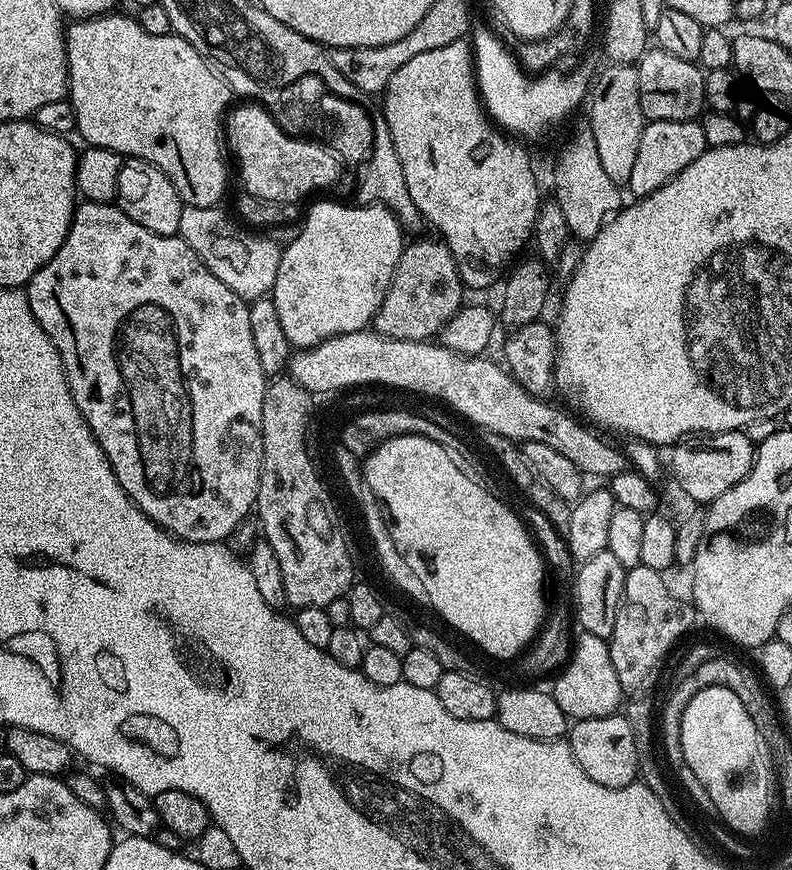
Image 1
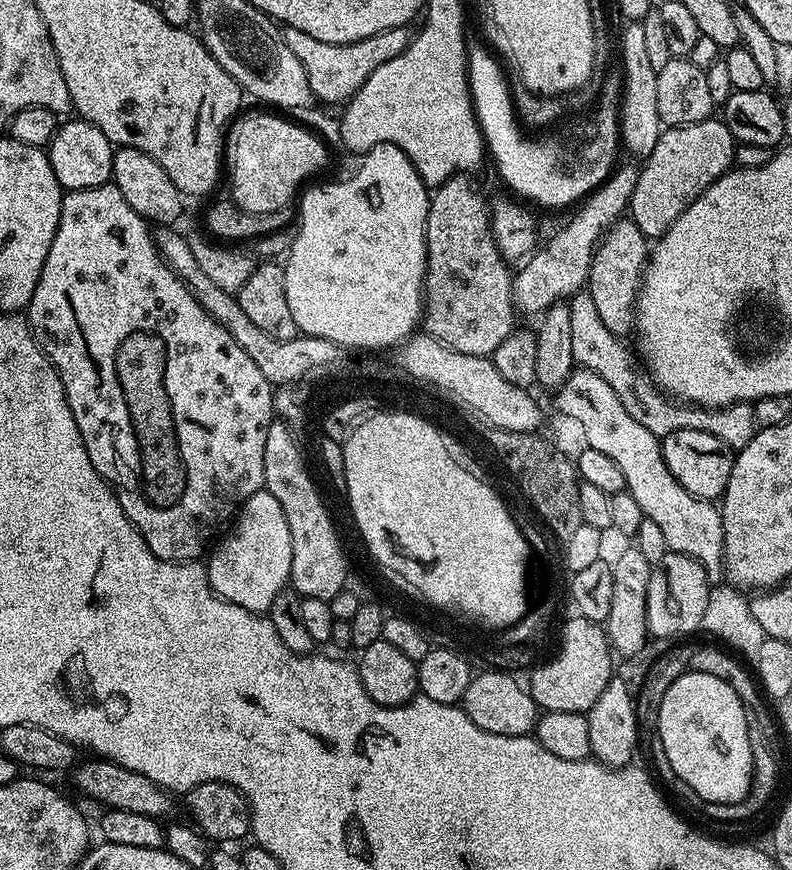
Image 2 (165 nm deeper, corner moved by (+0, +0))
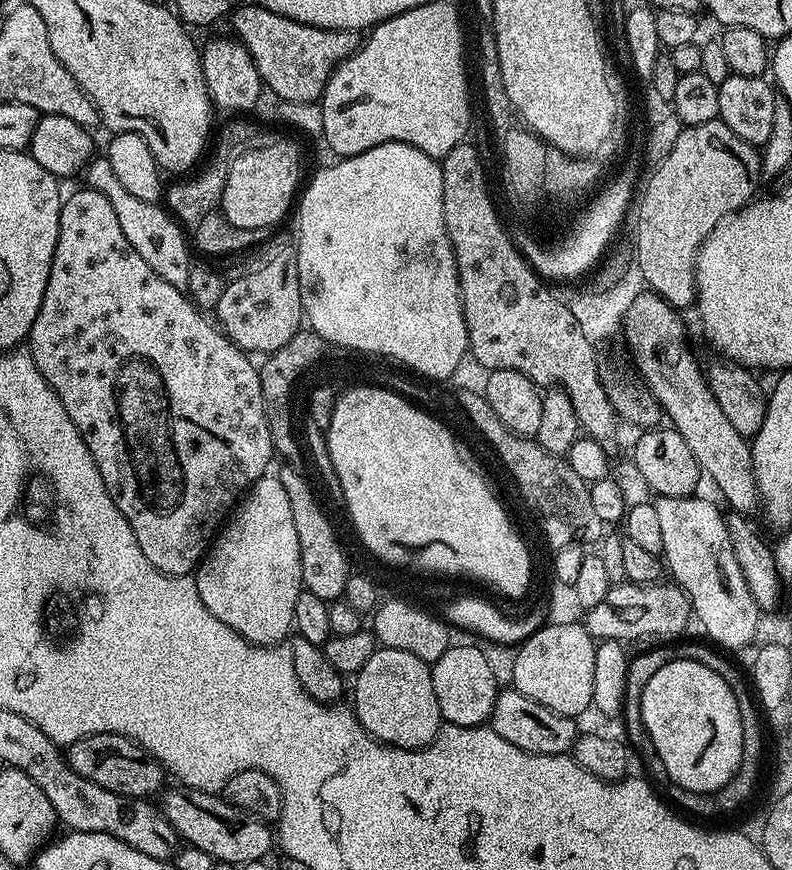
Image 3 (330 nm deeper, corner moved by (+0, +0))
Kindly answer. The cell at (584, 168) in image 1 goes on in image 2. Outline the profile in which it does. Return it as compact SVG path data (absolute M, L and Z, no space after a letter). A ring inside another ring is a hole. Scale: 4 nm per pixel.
M621 218L611 225L592 255L586 291L594 300L595 309L606 329L619 338L624 338L627 332L629 335L633 327L636 297L649 255L649 241L631 218Z

